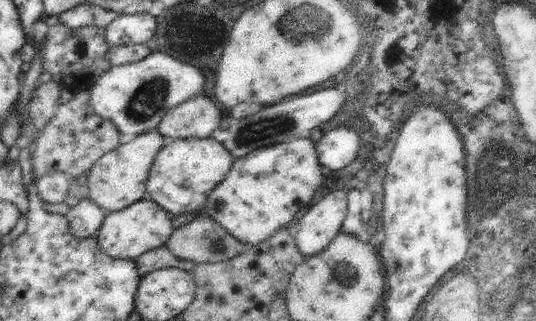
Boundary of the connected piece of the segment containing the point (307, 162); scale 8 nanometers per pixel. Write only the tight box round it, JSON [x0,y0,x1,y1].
[203,138,326,246]

